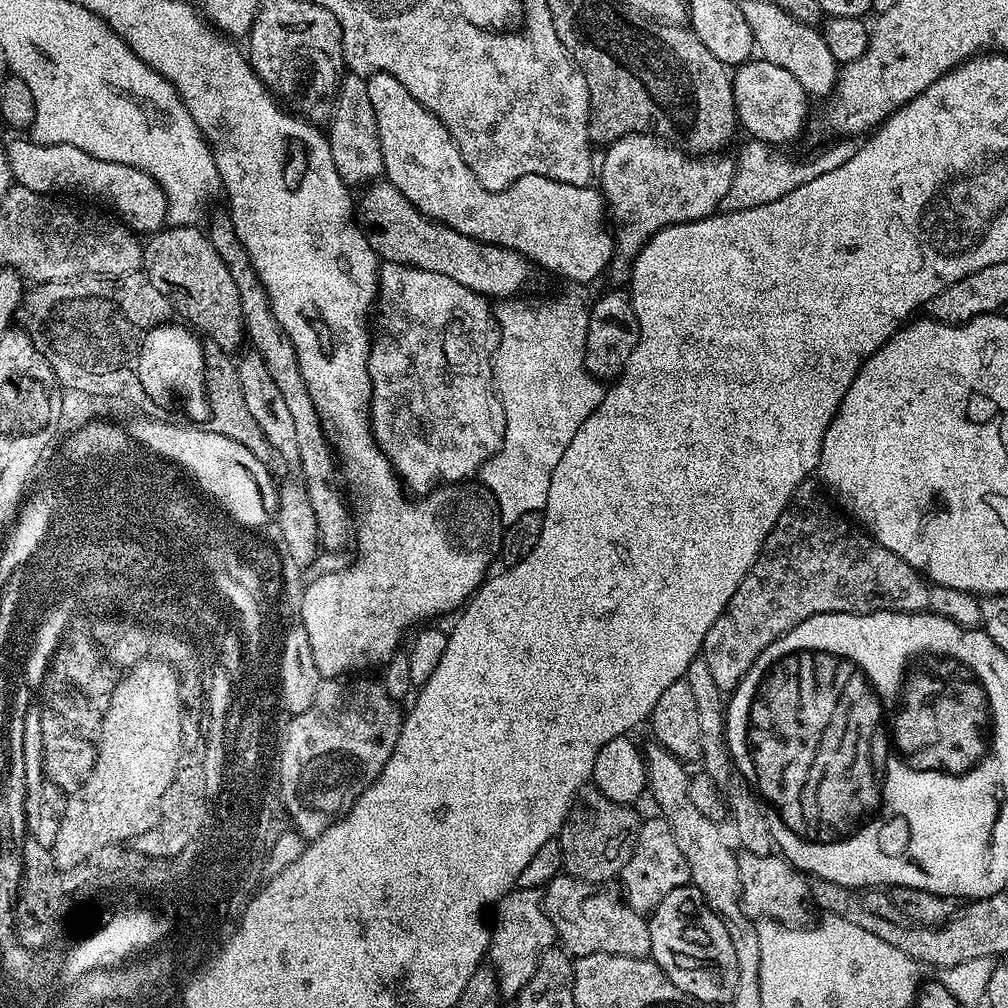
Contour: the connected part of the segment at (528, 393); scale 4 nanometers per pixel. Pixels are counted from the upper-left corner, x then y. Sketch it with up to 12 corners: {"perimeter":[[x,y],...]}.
{"perimeter":[[572,296],[501,299],[503,446],[480,467],[505,525],[606,391]]}

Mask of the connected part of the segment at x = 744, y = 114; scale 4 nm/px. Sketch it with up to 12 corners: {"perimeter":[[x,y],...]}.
{"perimeter":[[759,58],[731,77],[739,127],[788,146],[810,103],[790,70]]}

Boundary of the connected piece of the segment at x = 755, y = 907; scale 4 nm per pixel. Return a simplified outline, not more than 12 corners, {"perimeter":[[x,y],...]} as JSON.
{"perimeter":[[741,851],[740,905],[789,926],[810,904],[810,880],[779,854]]}

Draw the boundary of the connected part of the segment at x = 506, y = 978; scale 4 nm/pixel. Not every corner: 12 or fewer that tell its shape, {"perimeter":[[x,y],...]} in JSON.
{"perimeter":[[535,888],[498,901],[490,964],[501,997],[519,996],[557,943]]}

